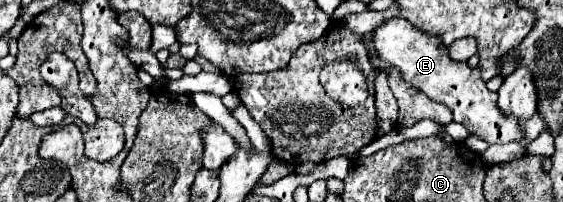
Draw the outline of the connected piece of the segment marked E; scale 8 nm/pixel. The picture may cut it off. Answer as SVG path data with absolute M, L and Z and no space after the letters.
M393 17L381 21L373 29L371 41L381 61L387 61L391 67L397 67L401 71L403 81L423 91L431 101L447 105L453 111L453 121L465 125L469 135L477 135L489 145L521 139L521 129L517 121L511 121L511 117L503 117L503 113L499 113L499 107L495 105L497 93L491 93L485 87L479 69L473 71L467 63L453 61L447 53L447 47L443 47L437 37L419 31L407 19Z

